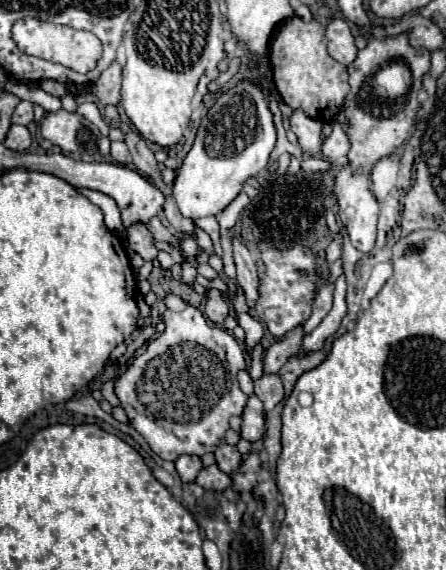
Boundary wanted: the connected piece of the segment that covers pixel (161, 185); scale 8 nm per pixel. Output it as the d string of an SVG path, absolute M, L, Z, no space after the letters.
M123 124L121 130L123 130L123 134L125 134L125 144L127 144L127 148L129 148L131 156L133 156L133 164L137 166L137 170L143 172L143 174L147 174L161 192L171 192L171 186L167 186L167 184L163 182L161 170L159 170L159 166L157 166L157 160L155 160L153 152L147 148L145 140L143 140L133 128L129 128L127 124Z

